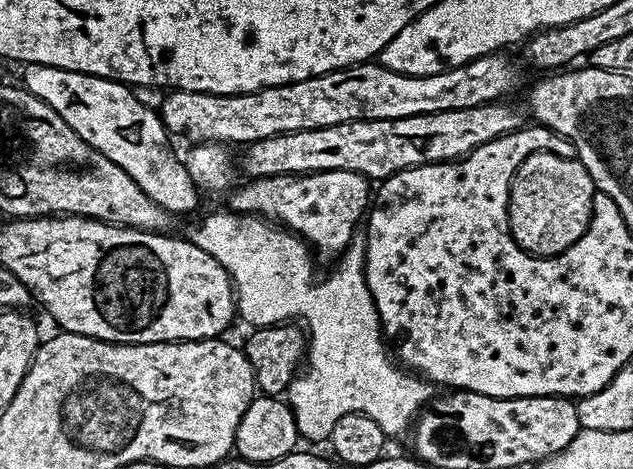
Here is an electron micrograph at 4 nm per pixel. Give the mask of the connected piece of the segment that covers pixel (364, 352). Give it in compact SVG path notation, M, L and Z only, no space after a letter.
M224 212L207 214L197 229L187 233L187 237L229 273L235 294L236 316L240 320L242 317L249 327L280 325L296 319L307 330L307 360L303 372L293 378L287 390L287 404L293 410L298 434L309 441L332 438L335 423L348 413L365 413L375 419L389 439L399 436L405 428L406 432L414 424L417 414L426 408L431 397L431 385L420 376L398 367L387 348L387 338L381 332L381 320L365 282L364 244L350 245L334 264L338 265L330 271L326 281L313 281L314 254L297 234L263 217Z

